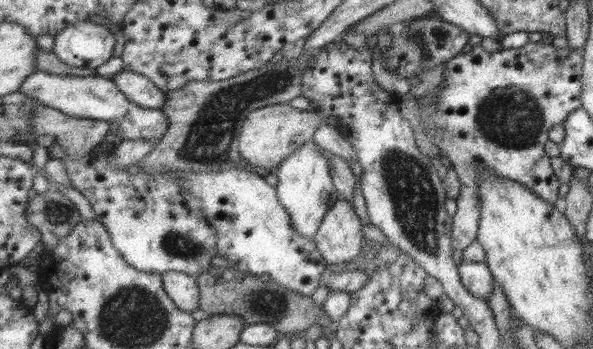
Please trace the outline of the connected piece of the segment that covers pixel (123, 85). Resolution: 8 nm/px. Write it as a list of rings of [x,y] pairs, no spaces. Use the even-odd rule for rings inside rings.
[[[121,69],[110,78],[110,81],[123,93],[127,101],[138,107],[161,109],[165,103],[165,93],[139,73]]]

